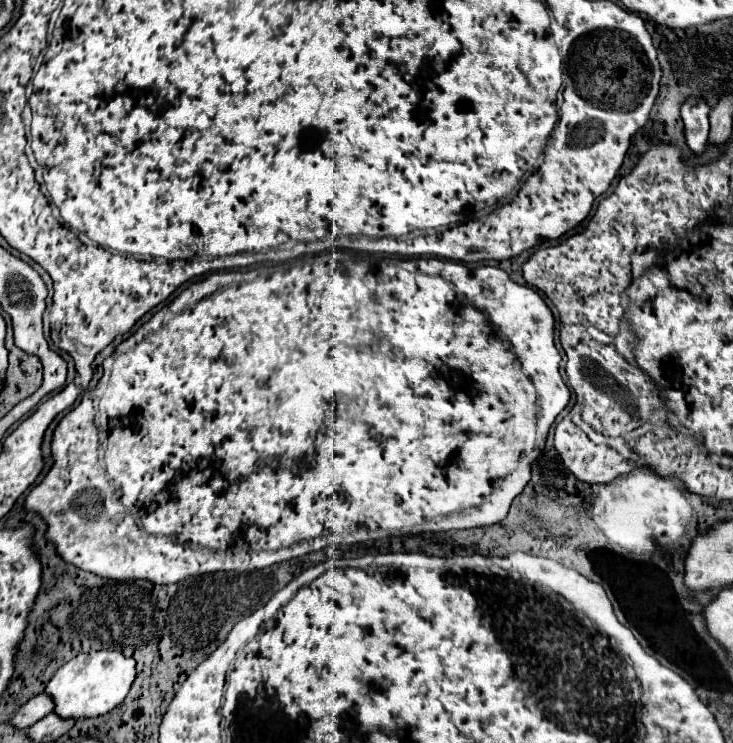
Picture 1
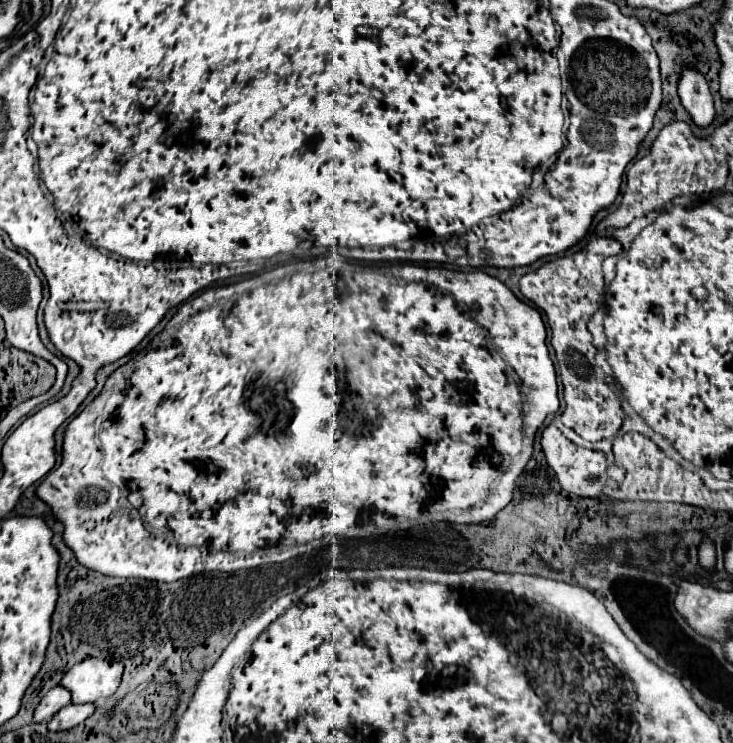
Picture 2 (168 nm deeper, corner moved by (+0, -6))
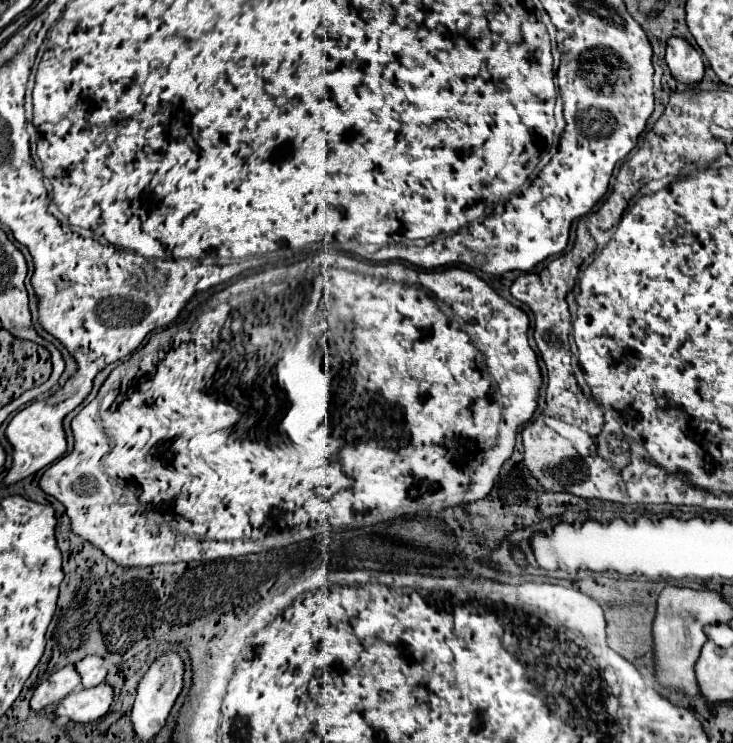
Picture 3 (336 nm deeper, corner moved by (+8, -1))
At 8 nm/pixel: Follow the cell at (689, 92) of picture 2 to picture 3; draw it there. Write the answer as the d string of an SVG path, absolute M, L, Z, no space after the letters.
M670 37L666 47L666 63L676 81L692 87L704 75L700 53L682 37Z

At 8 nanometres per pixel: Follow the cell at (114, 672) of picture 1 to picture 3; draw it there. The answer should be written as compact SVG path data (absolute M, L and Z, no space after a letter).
M90 655L90 657L84 657L82 661L78 661L76 671L82 675L82 685L84 687L100 685L106 679L104 661L100 657L96 657L96 655Z

